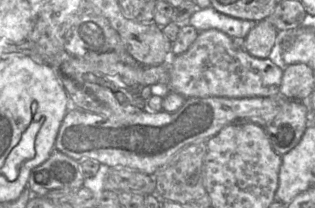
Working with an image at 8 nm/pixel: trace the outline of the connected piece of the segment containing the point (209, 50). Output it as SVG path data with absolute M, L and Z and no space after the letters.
M216 29L199 32L186 52L172 56L164 64L169 68L168 86L171 92L178 93L186 99L190 97L276 98L279 97L284 70L269 58L256 58L245 49L235 48L232 38Z

